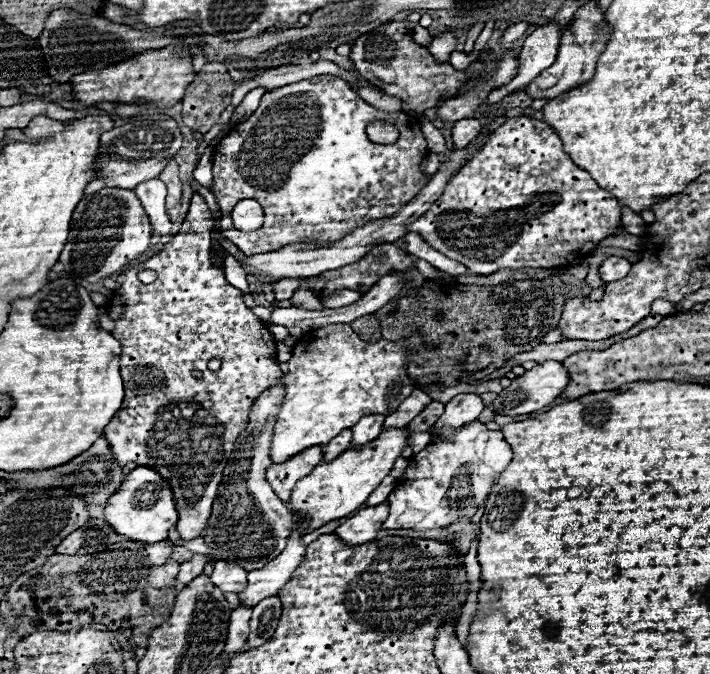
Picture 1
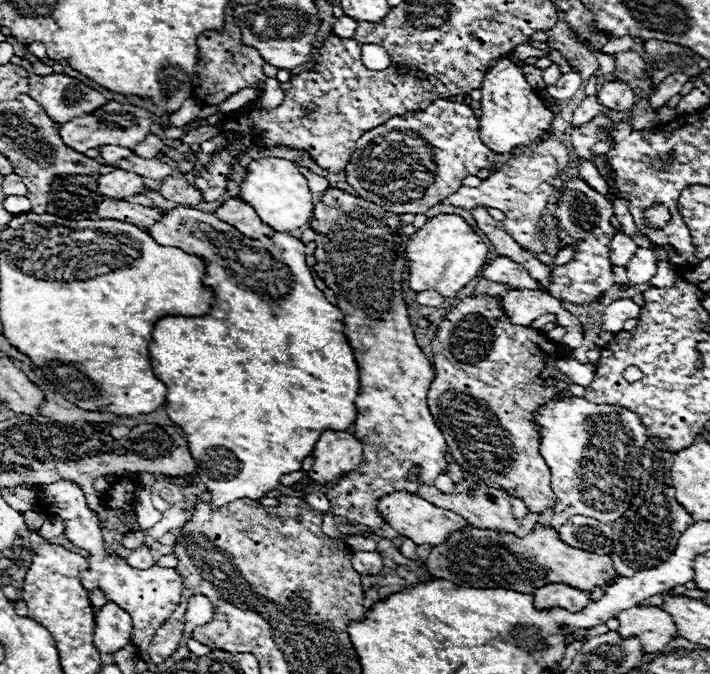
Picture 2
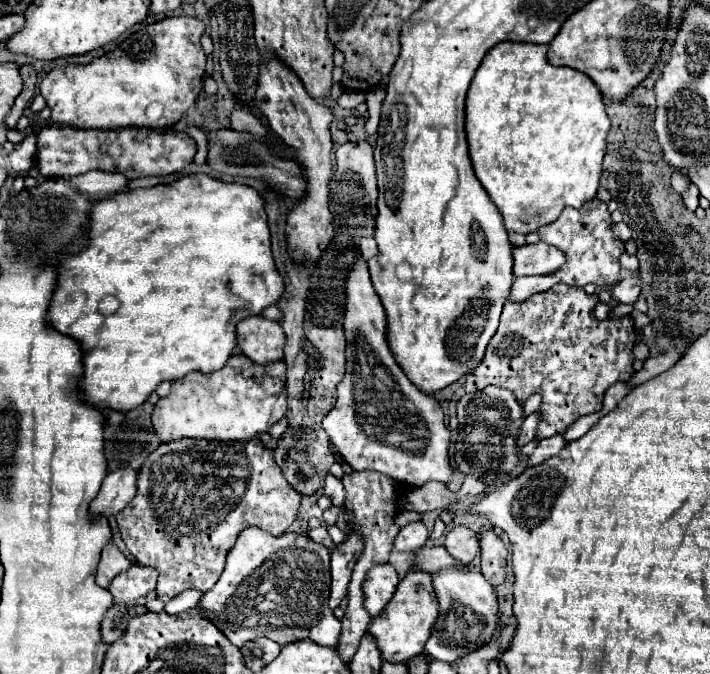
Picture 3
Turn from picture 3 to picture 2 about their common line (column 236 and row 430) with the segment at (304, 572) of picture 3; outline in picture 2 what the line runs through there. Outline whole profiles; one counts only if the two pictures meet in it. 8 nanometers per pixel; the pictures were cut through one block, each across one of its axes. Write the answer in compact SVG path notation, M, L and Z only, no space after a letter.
M568 396L568 398L554 398L548 404L540 406L534 414L534 422L540 428L540 454L546 458L548 468L552 470L552 492L556 496L554 502L554 518L552 526L558 528L564 524L564 518L572 514L588 514L600 522L612 522L620 518L632 498L638 494L640 476L642 476L642 446L648 440L646 428L640 418L624 408L612 404L594 404L582 396Z

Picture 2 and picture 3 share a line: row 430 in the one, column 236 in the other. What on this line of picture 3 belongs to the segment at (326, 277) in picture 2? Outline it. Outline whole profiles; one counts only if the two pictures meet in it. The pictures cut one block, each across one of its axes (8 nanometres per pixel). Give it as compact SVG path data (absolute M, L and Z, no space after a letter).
M232 354L224 368L212 374L192 372L172 384L168 396L160 398L152 412L152 428L160 442L172 442L180 438L200 438L200 440L220 440L220 442L248 442L254 436L266 432L286 414L286 364L282 360L270 364L254 364L242 354Z

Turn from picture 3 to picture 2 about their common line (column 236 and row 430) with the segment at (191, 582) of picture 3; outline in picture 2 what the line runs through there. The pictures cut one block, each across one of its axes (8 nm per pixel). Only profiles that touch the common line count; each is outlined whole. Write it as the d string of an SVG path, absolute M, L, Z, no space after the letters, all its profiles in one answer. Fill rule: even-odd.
M470 296L460 300L458 306L454 306L438 326L432 350L436 378L428 390L428 406L436 418L436 426L444 430L452 458L466 472L480 474L488 486L502 488L514 498L522 498L528 506L528 512L542 512L552 508L554 498L550 488L550 468L546 468L546 462L538 452L538 430L534 426L532 414L538 406L552 400L554 396L568 396L568 392L560 388L542 386L546 378L562 378L570 382L554 366L554 362L564 356L562 350L538 330L510 324L498 298L494 296ZM488 374L496 374L496 380L488 382Z

